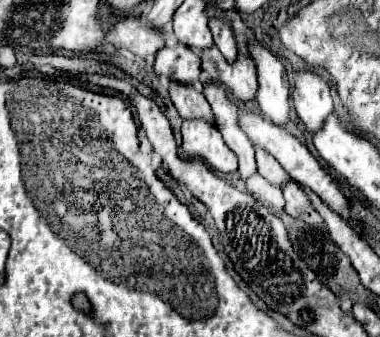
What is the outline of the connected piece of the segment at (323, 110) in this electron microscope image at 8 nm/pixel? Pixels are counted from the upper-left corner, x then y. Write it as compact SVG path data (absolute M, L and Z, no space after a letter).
M312 69L294 71L292 99L298 117L310 131L316 131L332 111L330 85Z

